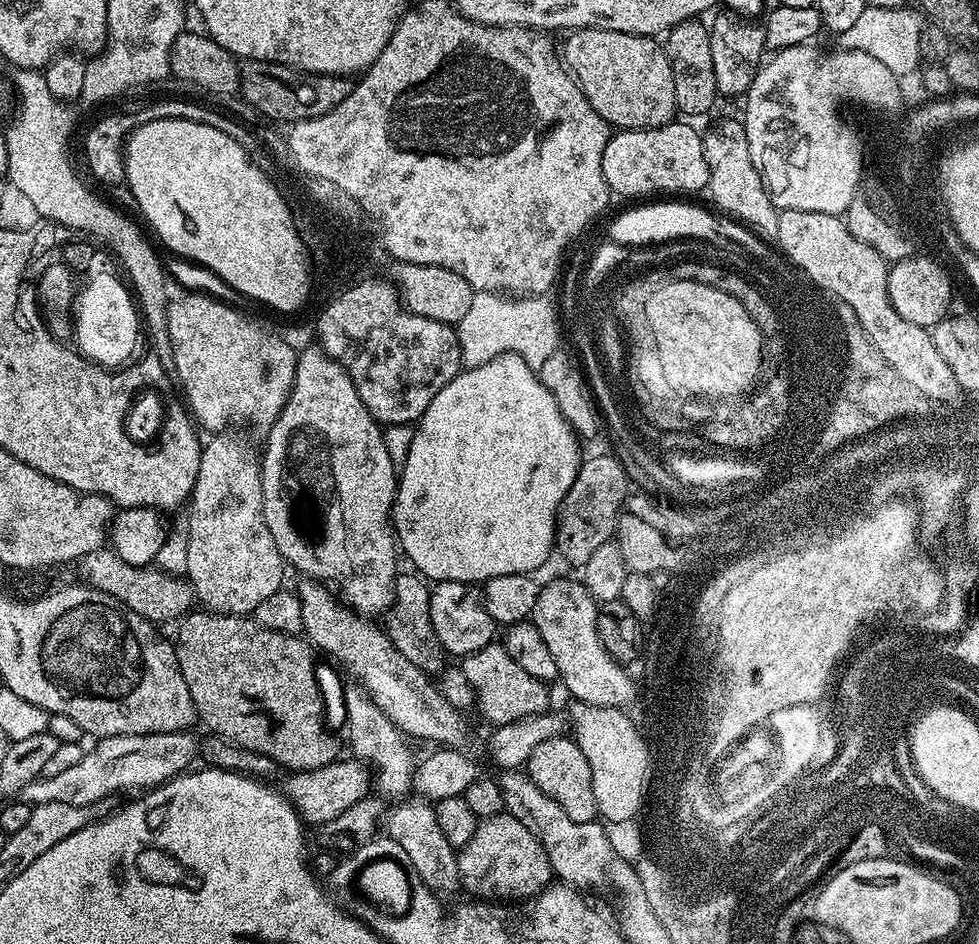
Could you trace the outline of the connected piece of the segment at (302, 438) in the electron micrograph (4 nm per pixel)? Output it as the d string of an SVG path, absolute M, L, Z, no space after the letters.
M313 346L313 348L308 348L305 352L301 351L297 355L296 373L294 374L292 389L289 390L288 401L282 406L282 410L278 414L276 421L272 423L271 428L267 429L266 436L268 436L268 441L264 444L264 456L262 452L258 460L262 506L264 507L266 526L270 526L270 534L274 534L274 546L278 546L280 556L284 559L285 565L292 567L293 564L301 572L301 577L331 586L344 607L351 608L358 615L365 618L383 617L392 604L392 587L398 575L398 569L396 569L398 541L394 535L390 519L392 501L396 498L398 468L397 465L392 463L386 450L381 425L377 424L376 419L366 410L366 406L362 406L362 398L358 398L358 390L348 376L348 372L341 367L337 360L330 359L324 353L323 348Z

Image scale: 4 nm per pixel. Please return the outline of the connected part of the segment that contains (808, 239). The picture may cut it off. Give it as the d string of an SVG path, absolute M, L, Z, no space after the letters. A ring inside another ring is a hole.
M783 210L778 218L778 234L775 243L780 244L781 250L800 267L797 269L803 275L807 276L809 280L813 280L819 288L825 288L832 293L841 305L850 309L852 314L876 312L874 329L870 338L883 357L894 363L897 372L911 385L918 386L919 389L923 389L923 392L931 393L935 402L956 400L962 396L962 389L956 384L955 376L951 372L950 366L946 364L946 359L942 358L935 349L931 331L922 326L914 326L914 322L906 322L906 318L902 318L902 314L898 314L898 310L894 310L888 297L889 261L880 257L878 250L866 246L866 242L858 242L858 238L854 238L854 234L850 234L847 224L840 216L831 216L810 210Z

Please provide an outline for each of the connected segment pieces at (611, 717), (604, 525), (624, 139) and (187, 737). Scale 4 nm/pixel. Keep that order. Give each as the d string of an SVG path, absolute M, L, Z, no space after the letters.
M579 702L571 706L573 708L566 716L576 745L582 750L582 754L586 754L586 762L590 762L590 779L594 781L597 813L601 817L605 816L603 819L609 825L624 824L635 816L639 817L645 807L652 766L648 762L644 734L637 721L635 724L624 708L607 708Z
M592 456L583 461L570 486L566 498L556 513L555 551L568 564L582 566L598 551L598 546L609 543L616 535L616 524L630 495L629 469L620 465L616 456Z
M669 122L658 126L657 128L629 128L627 130L617 131L615 134L609 135L606 142L606 150L602 150L602 174L604 180L608 184L609 193L620 196L648 196L644 198L652 198L655 192L704 192L708 187L708 167L706 166L706 154L704 153L704 138L698 131L695 132L688 124L676 124L677 122Z
M195 731L170 734L126 734L106 736L95 741L93 748L85 751L82 762L62 770L62 774L41 776L20 791L19 799L30 805L42 802L68 802L70 806L86 808L96 806L99 800L115 792L128 792L131 788L151 790L171 780L173 776L187 773L197 763L200 740Z

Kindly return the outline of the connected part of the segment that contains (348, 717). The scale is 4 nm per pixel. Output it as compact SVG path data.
M352 682L349 685L344 692L344 736L352 747L351 755L374 770L374 788L381 797L400 796L404 791L408 792L412 787L414 771L409 741L400 728L394 726L382 710L378 710L376 703L368 699L368 693L359 684Z

